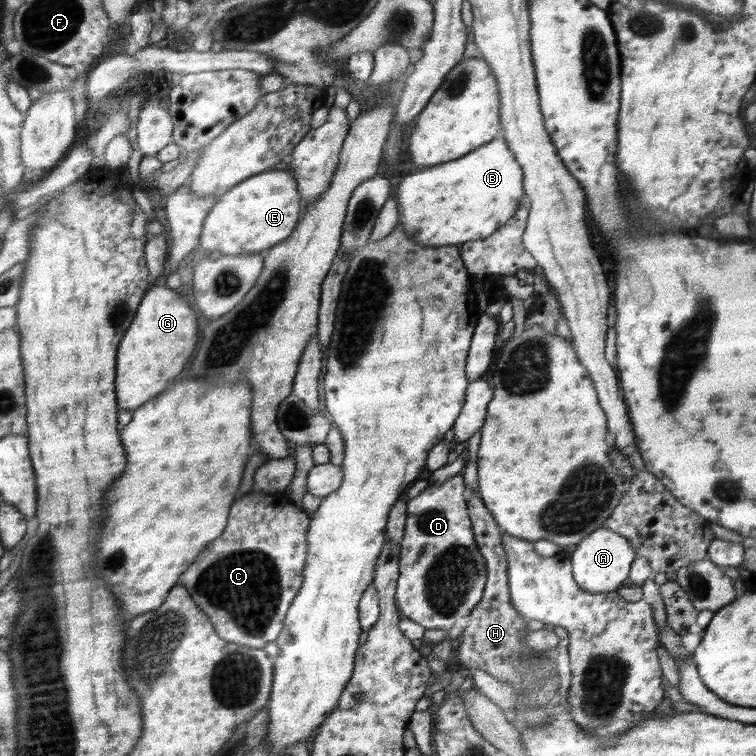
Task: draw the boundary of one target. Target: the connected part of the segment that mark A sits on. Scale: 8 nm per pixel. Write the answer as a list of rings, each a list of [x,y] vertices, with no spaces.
[[[598,528],[577,544],[571,553],[573,562],[573,578],[581,589],[592,593],[616,591],[628,578],[630,566],[633,566],[634,552],[628,546],[628,539],[621,533],[609,528]]]

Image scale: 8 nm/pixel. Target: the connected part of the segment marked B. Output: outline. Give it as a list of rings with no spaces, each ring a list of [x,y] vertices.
[[[500,132],[496,138],[490,140],[490,143],[474,149],[468,155],[461,156],[456,162],[426,168],[406,176],[396,192],[400,212],[399,225],[404,228],[404,234],[410,236],[410,240],[424,247],[462,245],[470,241],[486,239],[509,222],[521,206],[524,191],[524,173],[521,165],[518,164],[513,150],[506,144]]]

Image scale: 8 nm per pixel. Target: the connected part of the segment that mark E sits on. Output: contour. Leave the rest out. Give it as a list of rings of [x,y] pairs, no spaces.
[[[270,169],[244,180],[226,191],[217,204],[206,216],[205,227],[202,228],[201,251],[218,251],[222,255],[250,255],[251,253],[263,254],[270,248],[289,239],[296,230],[301,218],[301,193],[298,192],[297,181],[286,170]]]

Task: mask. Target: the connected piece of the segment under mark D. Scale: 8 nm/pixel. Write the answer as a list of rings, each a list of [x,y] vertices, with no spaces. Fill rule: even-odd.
[[[460,473],[442,484],[431,484],[424,492],[407,500],[397,601],[402,616],[426,629],[449,630],[458,618],[470,615],[484,596],[488,572],[469,520],[466,491],[468,486]]]

